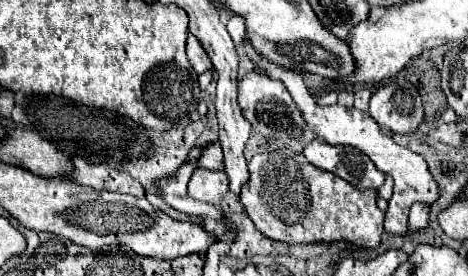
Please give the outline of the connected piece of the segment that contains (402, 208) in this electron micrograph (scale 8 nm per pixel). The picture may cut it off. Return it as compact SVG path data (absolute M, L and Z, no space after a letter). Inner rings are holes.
M243 39L243 47L245 47L247 57L253 61L255 69L259 69L261 73L269 75L271 79L279 79L279 81L285 83L285 87L289 89L293 101L303 111L303 117L305 117L307 125L323 141L327 141L331 145L351 145L351 147L363 151L377 165L377 169L381 169L385 175L391 175L393 177L395 191L393 191L393 197L389 199L389 209L385 213L385 231L389 231L393 235L405 234L409 223L409 209L411 209L411 205L413 203L425 203L425 205L429 205L431 201L435 201L439 197L437 183L431 177L425 159L421 155L405 149L405 147L399 147L391 139L391 135L387 135L387 133L381 131L381 127L371 119L371 115L367 115L367 113L363 113L363 111L359 111L355 107L349 109L349 107L341 107L341 105L329 105L329 107L317 105L317 97L311 95L309 87L305 85L303 73L285 69L283 65L277 65L271 59L259 55L259 51L255 51L255 47L251 47L251 41L249 39Z

